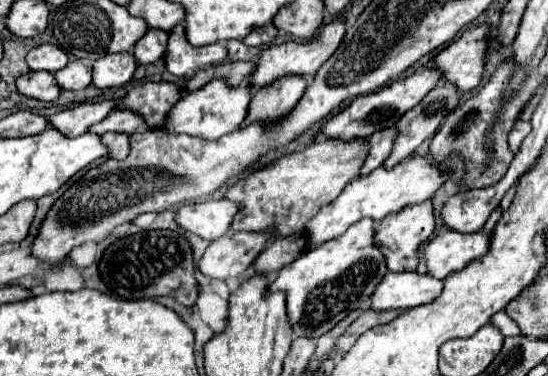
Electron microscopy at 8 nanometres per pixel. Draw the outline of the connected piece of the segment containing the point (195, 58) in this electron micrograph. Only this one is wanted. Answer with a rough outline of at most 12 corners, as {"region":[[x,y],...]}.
{"region":[[183,23],[169,33],[165,65],[175,77],[221,63],[227,47],[189,45]]}

